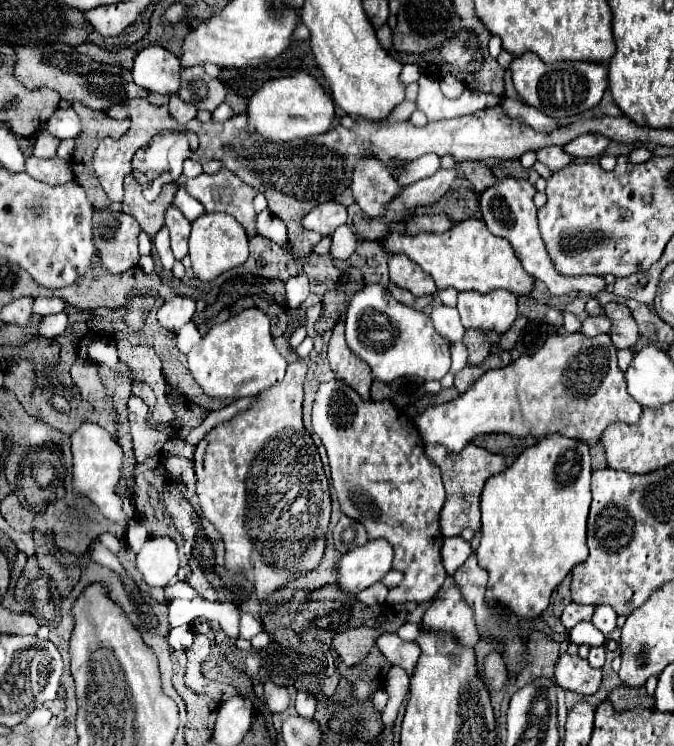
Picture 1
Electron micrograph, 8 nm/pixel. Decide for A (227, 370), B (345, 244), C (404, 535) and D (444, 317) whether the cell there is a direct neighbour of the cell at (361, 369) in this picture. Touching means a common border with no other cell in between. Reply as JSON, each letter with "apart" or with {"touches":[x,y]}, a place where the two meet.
{"A":"apart","B":"apart","C":{"touches":[352,387]},"D":"apart"}

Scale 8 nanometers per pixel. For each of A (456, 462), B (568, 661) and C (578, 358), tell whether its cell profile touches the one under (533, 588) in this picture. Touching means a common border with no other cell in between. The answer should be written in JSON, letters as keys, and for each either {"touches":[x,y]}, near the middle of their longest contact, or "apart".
{"A":{"touches":[480,496]},"B":"apart","C":{"touches":[567,437]}}

